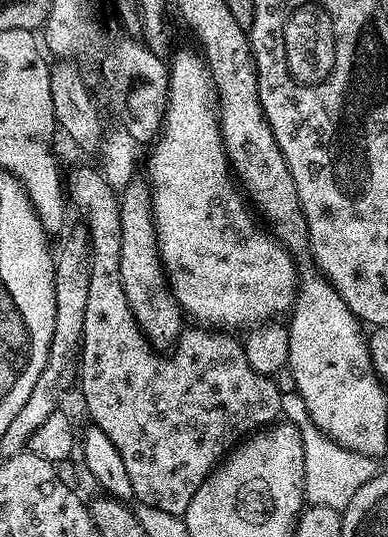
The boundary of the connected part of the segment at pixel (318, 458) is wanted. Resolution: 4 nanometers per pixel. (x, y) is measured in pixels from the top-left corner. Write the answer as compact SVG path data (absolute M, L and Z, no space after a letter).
M286 390L282 393L282 416L291 424L295 424L300 430L300 438L304 442L304 482L306 487L304 489L304 496L311 505L323 504L324 506L334 507L336 509L343 509L348 506L348 502L358 489L358 485L363 483L364 475L362 471L365 470L366 464L361 460L361 455L352 454L349 447L343 446L338 440L331 438L314 424L310 418L310 413L306 410L306 403L301 394L296 390Z

